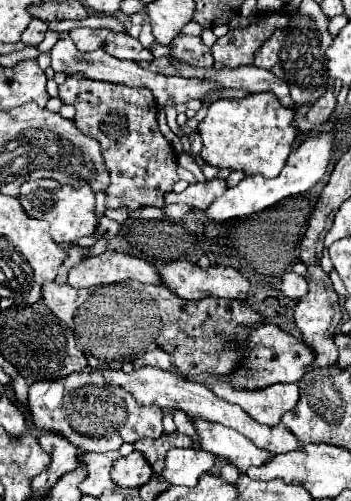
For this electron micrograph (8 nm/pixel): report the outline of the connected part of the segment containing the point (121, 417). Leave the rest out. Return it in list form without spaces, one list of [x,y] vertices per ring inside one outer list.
[[[90,370],[70,374],[64,380],[34,382],[30,386],[28,406],[34,426],[46,432],[64,434],[80,452],[110,452],[118,450],[124,442],[136,442],[140,438],[162,436],[164,410],[156,406],[138,406],[132,394],[118,390],[104,382],[102,374],[90,374]]]

